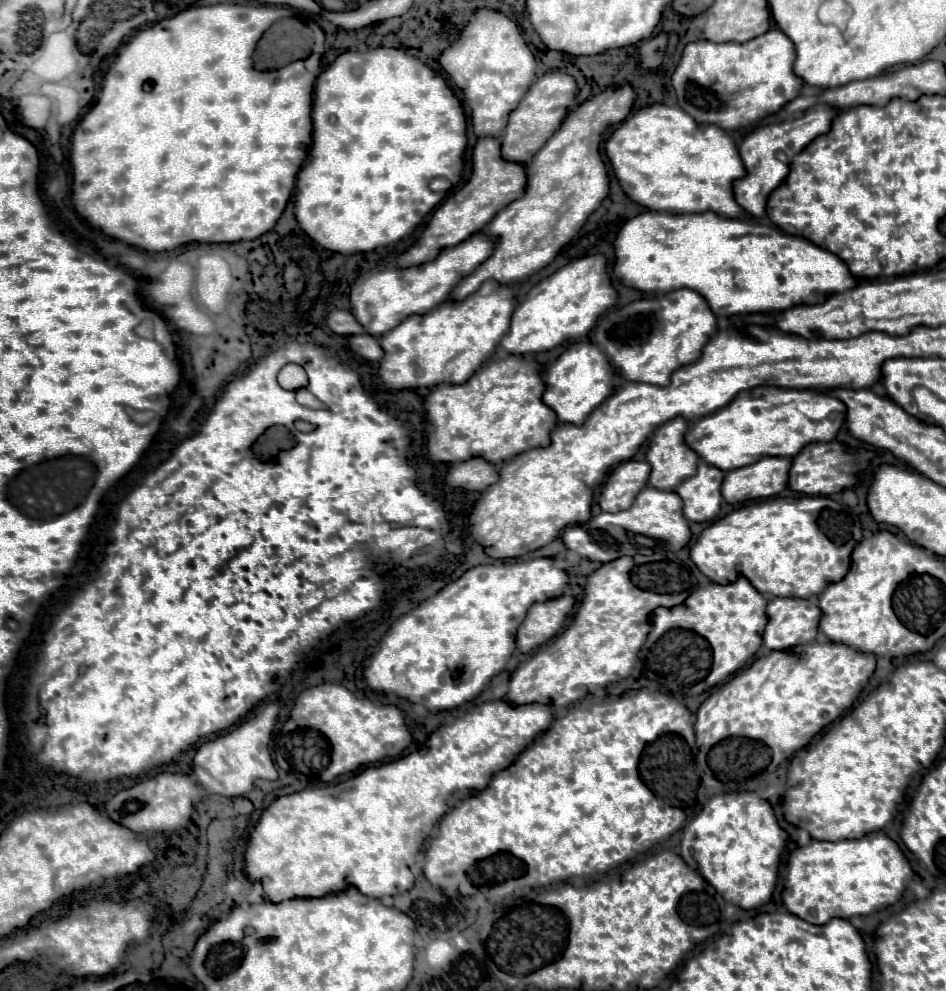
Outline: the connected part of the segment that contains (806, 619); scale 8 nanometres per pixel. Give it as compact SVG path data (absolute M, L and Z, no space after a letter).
M773 597L767 605L769 621L763 633L763 645L785 651L815 641L821 615L819 605L811 599Z

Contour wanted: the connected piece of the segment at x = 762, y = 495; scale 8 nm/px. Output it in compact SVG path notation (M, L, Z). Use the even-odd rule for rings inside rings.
M765 457L753 465L727 471L723 497L729 503L767 499L779 495L789 481L789 457Z

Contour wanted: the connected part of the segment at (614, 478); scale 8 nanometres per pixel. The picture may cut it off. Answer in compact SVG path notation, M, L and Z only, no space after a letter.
M625 461L617 465L601 489L599 505L603 511L615 513L629 509L637 493L647 485L651 465L647 461Z

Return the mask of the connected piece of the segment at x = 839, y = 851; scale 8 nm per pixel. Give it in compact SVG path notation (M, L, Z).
M883 831L867 833L861 839L841 839L841 841L811 841L805 847L799 847L789 857L789 875L783 887L783 903L785 907L809 921L813 925L825 925L833 917L849 919L853 915L869 915L879 907L889 907L897 903L907 887L907 881L913 877L913 869L899 849L899 845L889 839Z

